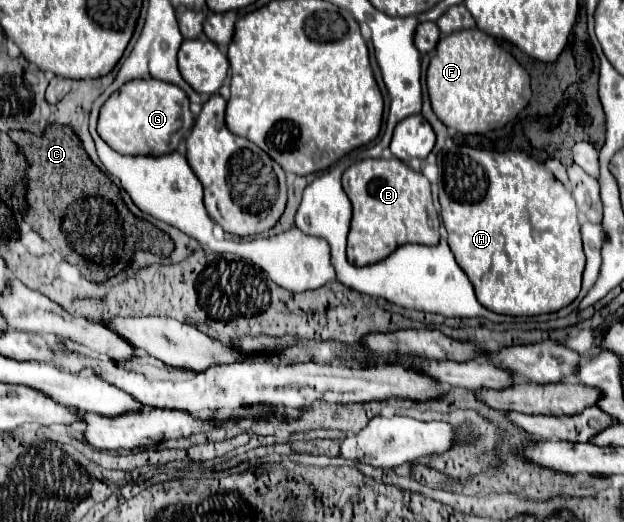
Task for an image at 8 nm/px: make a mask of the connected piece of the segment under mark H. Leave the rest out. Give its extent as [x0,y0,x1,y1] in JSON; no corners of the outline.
[438,145,584,313]

